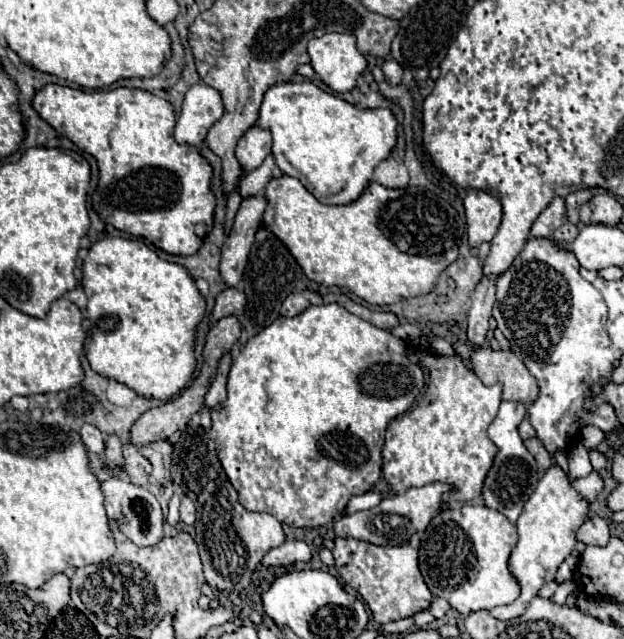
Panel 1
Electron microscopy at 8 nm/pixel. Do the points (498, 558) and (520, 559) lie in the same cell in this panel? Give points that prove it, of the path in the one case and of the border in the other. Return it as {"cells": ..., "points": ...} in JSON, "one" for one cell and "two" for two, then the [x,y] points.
{"cells":"two","points":[[489,610],[513,603],[521,593],[520,582],[509,568],[510,555],[516,548],[519,539],[516,524]]}

